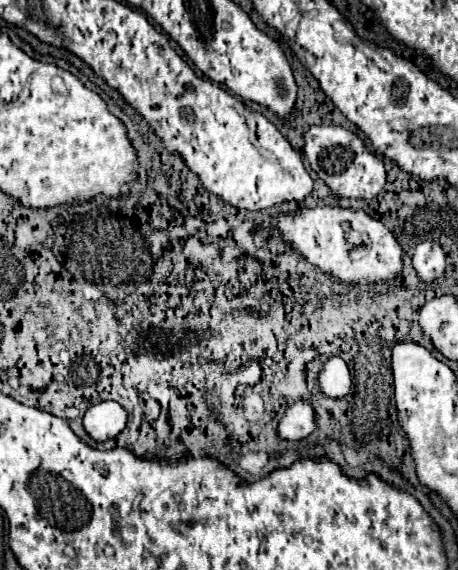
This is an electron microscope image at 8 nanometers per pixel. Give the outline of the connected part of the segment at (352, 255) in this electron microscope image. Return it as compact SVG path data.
M314 207L304 209L302 217L280 217L280 235L292 243L312 265L338 277L342 283L380 283L400 275L402 247L394 235L372 215L352 207Z

